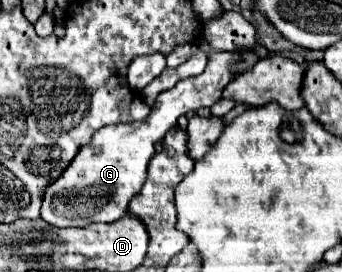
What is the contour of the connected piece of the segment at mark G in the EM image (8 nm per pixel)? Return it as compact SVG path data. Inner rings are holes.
M204 37L194 41L200 49L208 53L208 65L202 75L180 81L176 87L162 91L156 97L150 117L144 123L120 123L108 125L94 133L90 145L82 147L62 177L46 189L42 201L42 219L54 227L86 227L90 223L112 223L128 211L132 195L136 195L146 179L146 165L154 155L154 143L162 141L170 127L176 125L180 115L196 113L200 107L212 107L220 97L222 89L234 79L234 63L242 63L242 55L254 53L258 59L268 55L262 43L252 49L232 49L216 51Z

